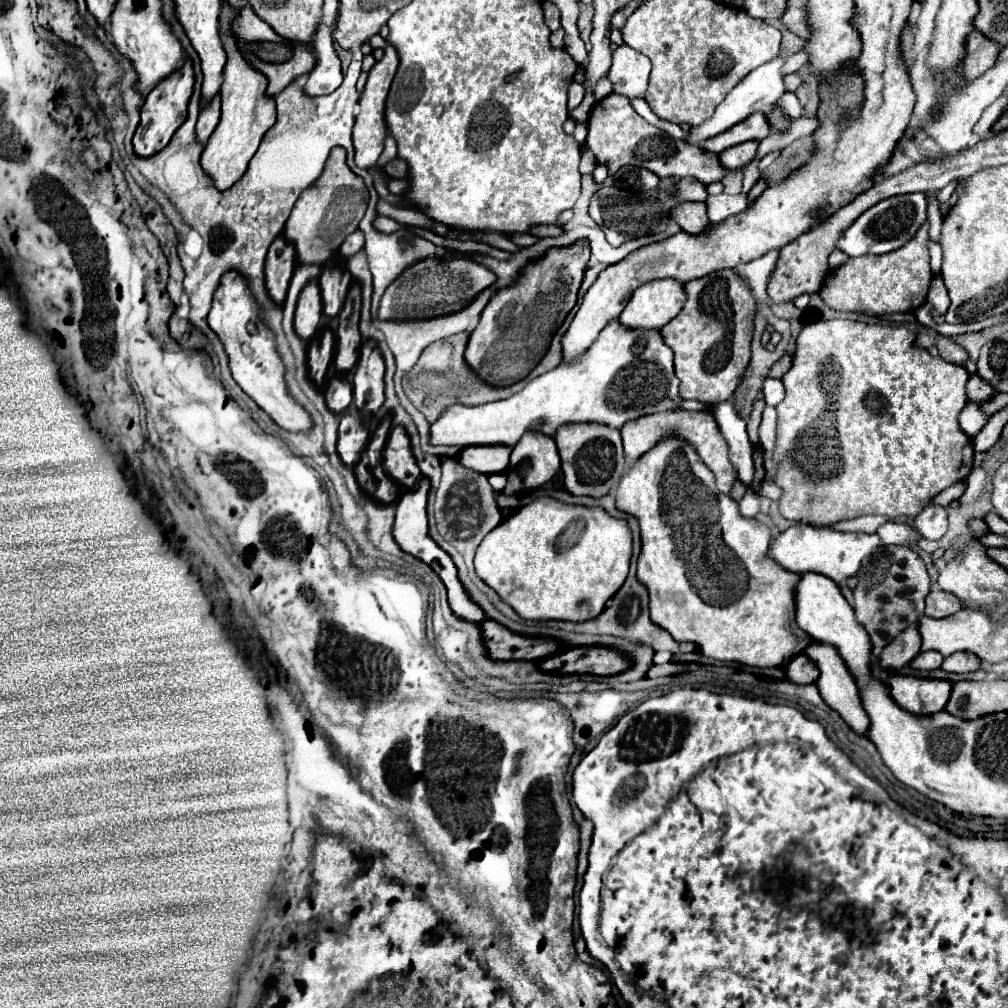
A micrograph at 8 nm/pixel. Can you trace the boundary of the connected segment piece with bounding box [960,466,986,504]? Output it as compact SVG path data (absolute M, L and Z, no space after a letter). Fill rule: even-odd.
M978 466L978 468L974 468L974 470L970 472L970 476L966 478L968 488L966 488L964 496L960 498L960 502L962 502L962 504L968 504L968 502L972 502L974 498L978 498L978 496L980 496L982 486L984 486L984 478L986 478L986 472L984 472L980 466Z

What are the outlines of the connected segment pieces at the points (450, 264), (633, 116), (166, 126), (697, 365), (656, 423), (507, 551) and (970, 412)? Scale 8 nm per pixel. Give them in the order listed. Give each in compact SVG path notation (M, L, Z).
M432 258L418 262L412 268L408 268L402 276L398 276L396 282L392 282L392 286L384 292L378 318L416 318L416 312L422 312L422 318L432 318L462 310L478 292L488 288L494 282L494 278L496 276L488 272L488 268L474 262L458 264L456 258Z
M616 92L608 94L606 100L602 98L600 102L594 104L590 118L588 118L588 148L594 152L598 162L608 162L610 164L610 174L614 174L620 166L640 166L646 168L660 178L676 176L694 176L704 184L718 182L726 176L724 166L720 164L718 154L704 152L698 146L684 144L682 140L670 138L666 132L650 126L630 104L626 96L620 96Z
M186 58L176 72L172 72L152 88L152 92L144 100L144 106L140 108L140 126L132 140L138 156L152 156L168 144L176 128L186 120L186 108L192 96L192 88L194 88L194 70L190 58Z
M718 270L686 284L686 304L676 320L670 320L660 332L674 350L674 368L680 378L680 396L708 406L728 400L738 388L750 362L754 336L756 300L746 280L734 270Z
M706 410L702 412L656 412L656 414L648 414L648 416L640 416L636 420L630 420L624 424L624 428L620 428L622 432L622 442L624 442L624 454L632 460L640 458L644 452L648 452L664 434L676 434L684 440L688 440L700 454L700 458L704 460L704 464L714 472L716 476L716 484L718 490L728 494L732 488L732 482L736 480L736 470L728 460L728 446L726 440L722 438L714 416Z
M540 496L498 524L476 550L476 574L494 588L524 620L588 620L598 616L628 576L632 530L626 518L614 518L604 508L564 504Z
M988 398L988 400L984 400L984 402L968 402L966 406L964 406L964 410L960 412L960 428L970 436L970 438L974 438L982 428L984 428L984 424L990 420L990 414L986 414L984 410L982 410L982 404L986 404L986 402L990 402L992 398Z

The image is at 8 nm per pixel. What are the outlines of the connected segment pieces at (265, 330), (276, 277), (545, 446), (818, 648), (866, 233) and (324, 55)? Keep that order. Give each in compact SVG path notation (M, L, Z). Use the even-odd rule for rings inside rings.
M228 270L220 286L214 292L212 310L208 314L210 328L220 336L224 342L226 354L230 358L230 370L232 378L238 382L238 386L284 430L288 432L310 432L314 422L310 414L288 394L286 388L286 366L282 362L282 356L276 348L276 334L270 330L270 326L264 322L264 314L260 310L260 304L256 302L252 290L248 288L248 280L236 272Z
M280 234L268 250L266 270L264 270L268 278L268 290L274 302L278 304L284 302L294 268L296 268L296 248L284 238L284 234Z
M536 430L524 432L512 450L510 464L516 472L510 472L510 466L504 472L508 478L504 492L532 492L548 482L560 468L560 454L554 438Z
M814 642L814 644L810 644L808 650L804 650L804 654L806 654L810 660L814 660L816 666L818 666L818 670L820 670L820 678L816 680L816 686L818 686L818 690L820 690L824 702L826 702L830 708L834 708L836 712L840 712L840 716L846 720L846 724L848 724L852 730L856 730L858 734L866 734L866 730L868 730L868 726L870 726L870 720L868 720L864 708L862 708L862 704L860 704L856 682L852 680L852 676L850 676L846 664L844 664L844 660L838 656L838 652L836 652L832 646L828 646L828 644L816 644L816 642Z
M900 194L882 200L880 204L872 206L864 212L838 240L838 248L848 256L864 256L864 254L888 254L898 250L900 246L908 244L920 226L926 222L926 196L924 194Z
M320 22L318 30L314 34L314 52L316 52L316 66L308 74L308 82L304 86L306 94L310 96L322 96L334 92L342 84L342 70L340 70L340 58L334 50L334 38L332 38L332 26Z

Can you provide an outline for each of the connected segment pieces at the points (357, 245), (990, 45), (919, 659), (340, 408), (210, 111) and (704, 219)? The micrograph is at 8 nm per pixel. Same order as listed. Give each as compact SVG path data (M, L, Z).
M356 230L356 232L348 234L346 240L342 242L340 254L342 254L344 258L350 258L350 256L354 256L362 246L364 246L364 232L362 232L362 230Z
M974 30L968 36L968 54L960 66L962 74L964 76L980 76L982 72L986 72L988 68L992 68L996 64L996 58L1002 48L1004 46L996 44L988 36Z
M920 652L910 662L910 666L916 670L934 670L934 668L940 668L942 660L944 660L944 656L940 656L940 652Z
M336 374L334 378L328 380L324 398L326 398L326 404L328 404L328 408L332 412L344 412L348 408L348 404L352 402L352 386L350 386L350 382L344 376Z
M216 94L212 98L212 102L208 102L208 104L204 104L200 108L200 116L198 116L198 124L196 124L196 134L198 134L198 140L202 140L202 144L210 138L210 134L214 132L218 120L220 120L220 96Z
M680 202L670 216L680 224L682 230L690 234L700 234L710 226L704 202Z

